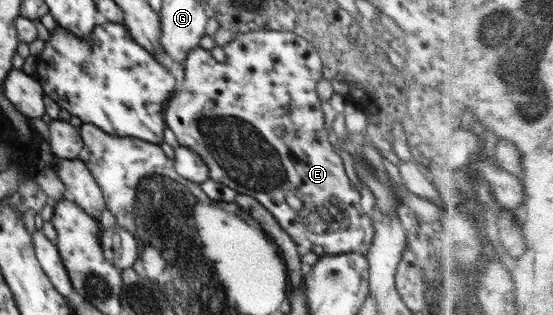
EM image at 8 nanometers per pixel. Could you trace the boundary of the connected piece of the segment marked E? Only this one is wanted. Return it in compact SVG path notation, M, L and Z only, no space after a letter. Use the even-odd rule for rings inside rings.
M260 28L259 30L240 33L232 41L223 44L222 47L226 55L224 62L218 62L207 49L200 47L194 48L184 61L185 78L182 89L175 91L167 101L164 112L165 124L174 132L180 146L187 147L200 155L204 163L208 166L210 179L220 182L222 185L228 185L230 189L234 189L238 194L249 196L258 202L260 206L263 206L276 219L280 228L285 233L288 233L288 236L297 245L306 247L308 251L316 253L320 257L344 252L356 252L366 256L372 243L373 234L375 233L373 223L362 210L359 189L348 178L336 146L332 146L328 141L324 123L324 112L322 112L322 106L320 106L321 99L316 91L318 82L323 77L322 61L320 61L318 52L314 49L312 43L308 43L306 39L291 31L265 30ZM277 127L285 129L286 134L284 136L278 136L274 132L274 129Z

